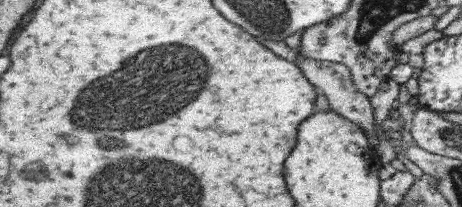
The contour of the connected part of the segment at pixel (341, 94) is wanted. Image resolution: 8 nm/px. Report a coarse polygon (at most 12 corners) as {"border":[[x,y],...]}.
{"border":[[298,53],[329,109],[375,135],[373,109],[348,68]]}

